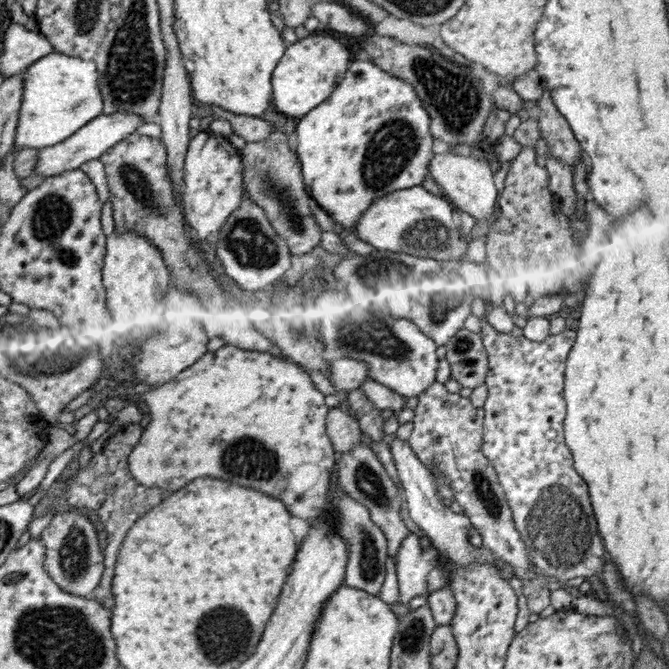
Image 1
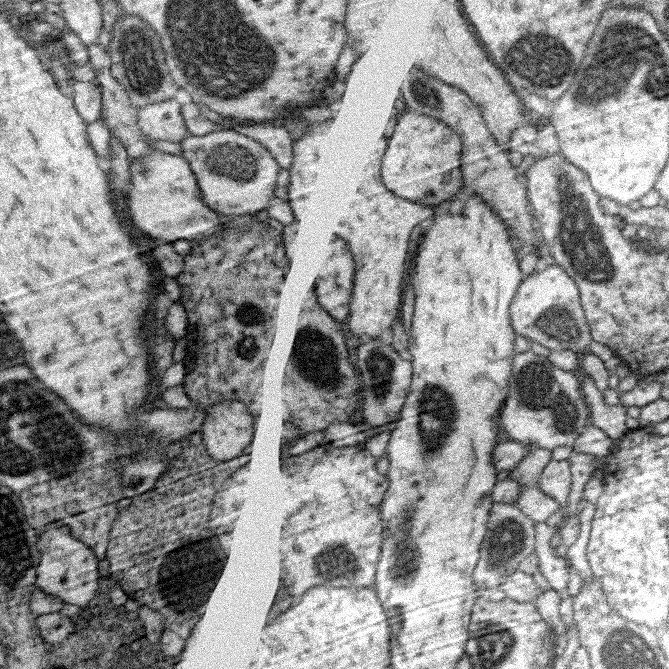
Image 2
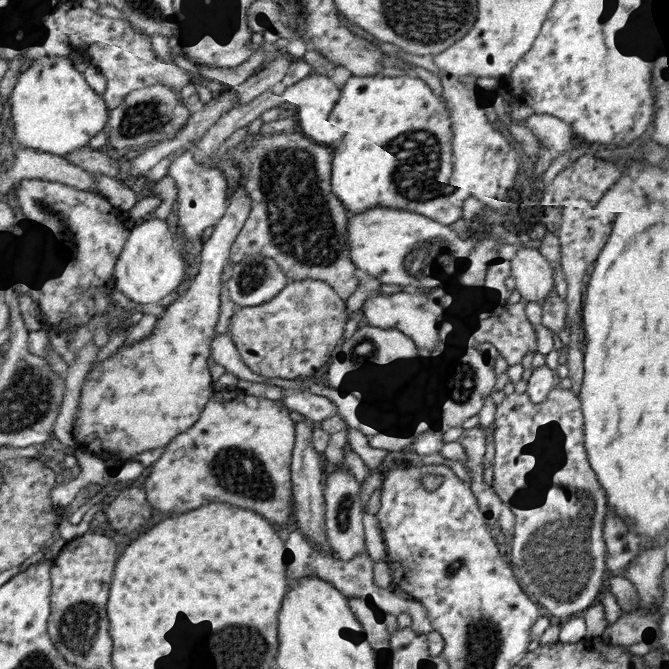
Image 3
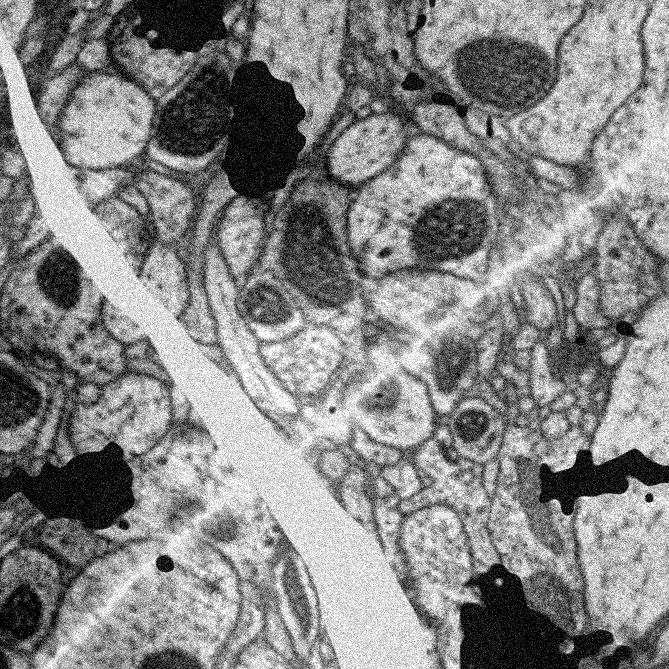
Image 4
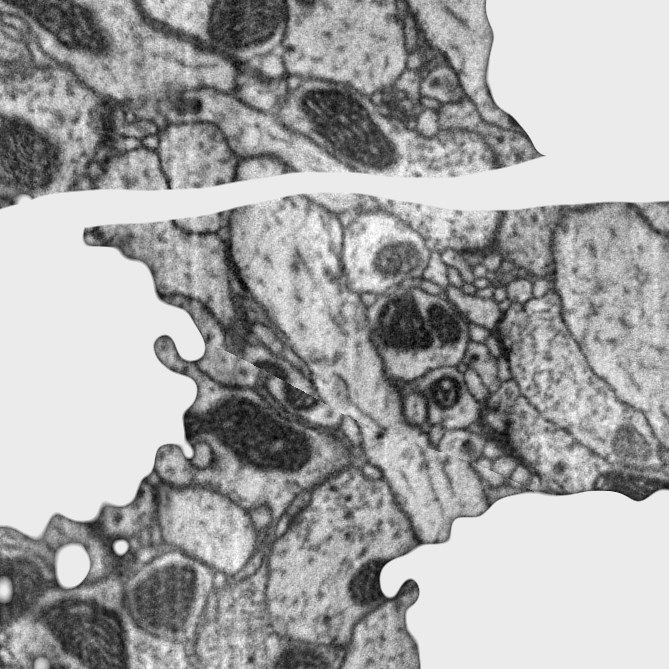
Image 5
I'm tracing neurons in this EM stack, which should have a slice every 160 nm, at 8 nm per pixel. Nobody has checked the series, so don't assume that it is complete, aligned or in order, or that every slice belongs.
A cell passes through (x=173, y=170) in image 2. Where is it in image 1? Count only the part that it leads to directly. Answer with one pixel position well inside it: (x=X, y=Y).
(x=60, y=93)

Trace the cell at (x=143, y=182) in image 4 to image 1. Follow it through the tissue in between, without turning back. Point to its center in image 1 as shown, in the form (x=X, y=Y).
(x=141, y=197)

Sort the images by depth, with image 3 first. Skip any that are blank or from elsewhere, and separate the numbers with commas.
3, 4, 1, 5, 2

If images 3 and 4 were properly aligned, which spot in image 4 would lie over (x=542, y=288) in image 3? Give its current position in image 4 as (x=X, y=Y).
(x=563, y=346)

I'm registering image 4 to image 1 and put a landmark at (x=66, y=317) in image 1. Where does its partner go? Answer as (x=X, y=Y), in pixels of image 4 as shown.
(x=61, y=365)

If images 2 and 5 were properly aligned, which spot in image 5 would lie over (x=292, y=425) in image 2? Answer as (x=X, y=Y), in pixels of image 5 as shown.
(x=272, y=501)

